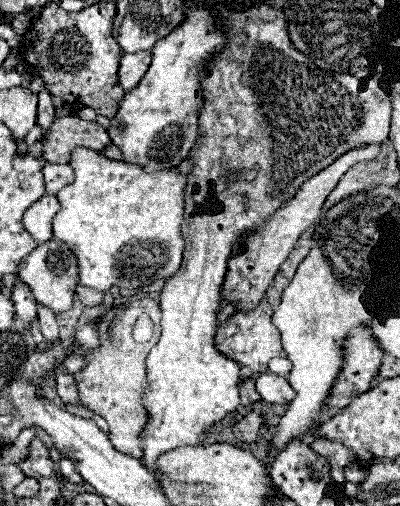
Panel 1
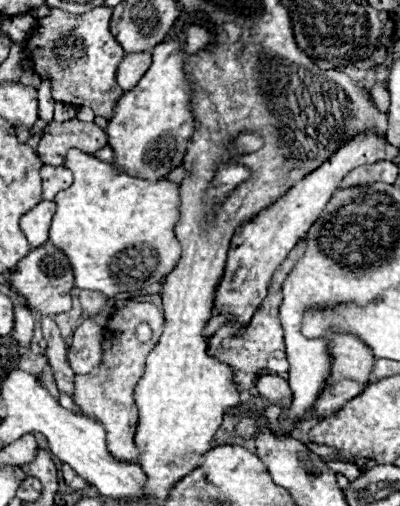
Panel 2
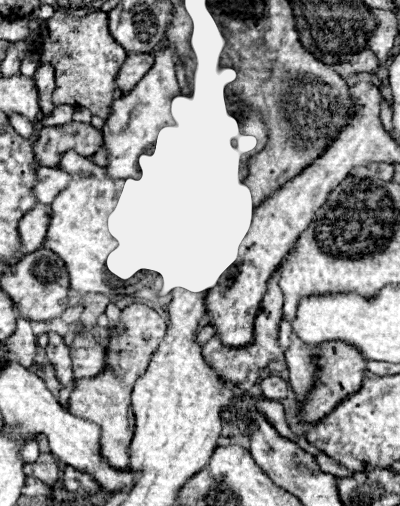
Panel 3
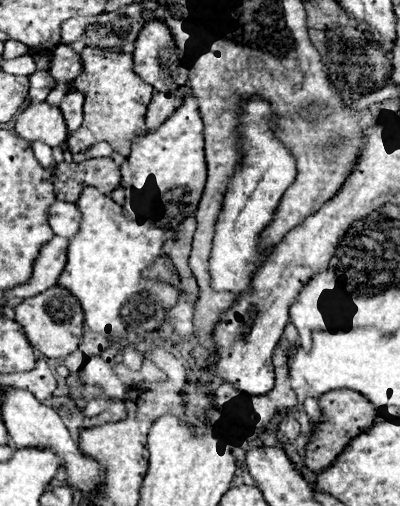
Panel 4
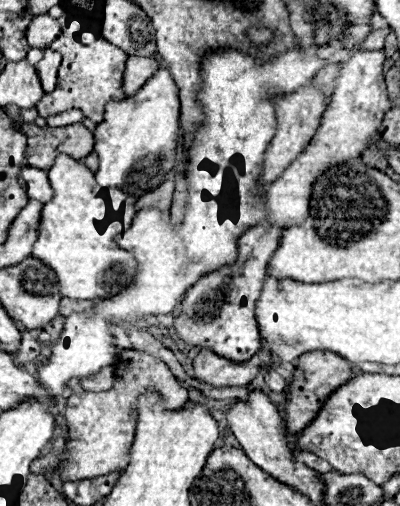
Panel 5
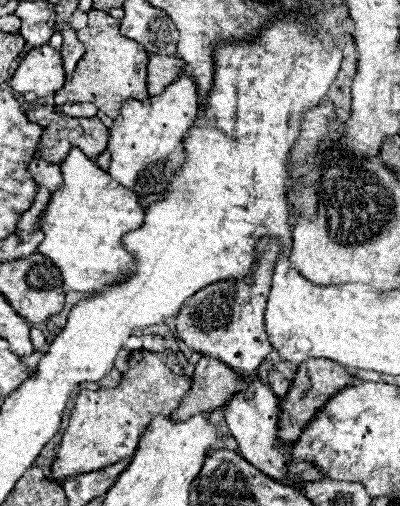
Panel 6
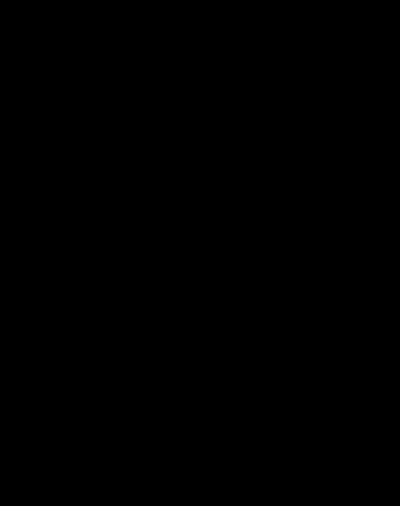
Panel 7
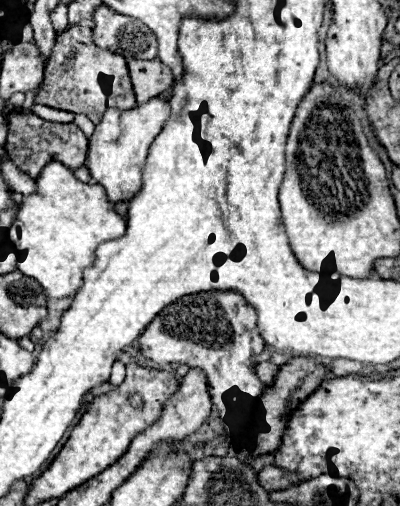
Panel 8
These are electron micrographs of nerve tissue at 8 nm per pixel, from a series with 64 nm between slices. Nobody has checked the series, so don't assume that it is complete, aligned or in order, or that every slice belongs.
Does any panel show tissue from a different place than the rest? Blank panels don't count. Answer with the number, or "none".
none

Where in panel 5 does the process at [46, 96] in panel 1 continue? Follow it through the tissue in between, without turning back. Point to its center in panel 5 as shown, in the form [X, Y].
[51, 62]

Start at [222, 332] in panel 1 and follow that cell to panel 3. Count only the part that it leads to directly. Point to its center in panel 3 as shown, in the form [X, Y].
[240, 366]

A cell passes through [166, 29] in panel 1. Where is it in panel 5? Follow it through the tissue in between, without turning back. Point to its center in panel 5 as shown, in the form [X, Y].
[126, 26]

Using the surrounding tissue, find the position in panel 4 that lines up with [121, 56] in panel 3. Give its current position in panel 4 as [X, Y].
[147, 92]

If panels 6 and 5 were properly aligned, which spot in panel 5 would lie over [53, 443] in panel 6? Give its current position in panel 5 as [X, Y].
[52, 451]

